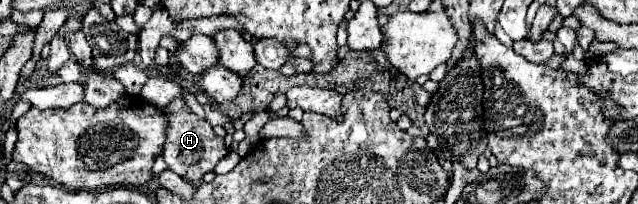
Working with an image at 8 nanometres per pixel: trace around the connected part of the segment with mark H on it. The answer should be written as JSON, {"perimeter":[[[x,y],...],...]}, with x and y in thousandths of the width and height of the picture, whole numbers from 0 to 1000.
{"perimeter":[[[277,480],[265,510],[265,569],[262,569],[262,696],[255,725],[255,775],[265,814],[265,833],[271,833],[274,853],[281,853],[284,873],[309,902],[315,892],[321,843],[331,843],[343,784],[350,784],[356,765],[356,725],[350,676],[343,676],[331,608],[324,588],[309,578],[290,510],[290,490]]]}

